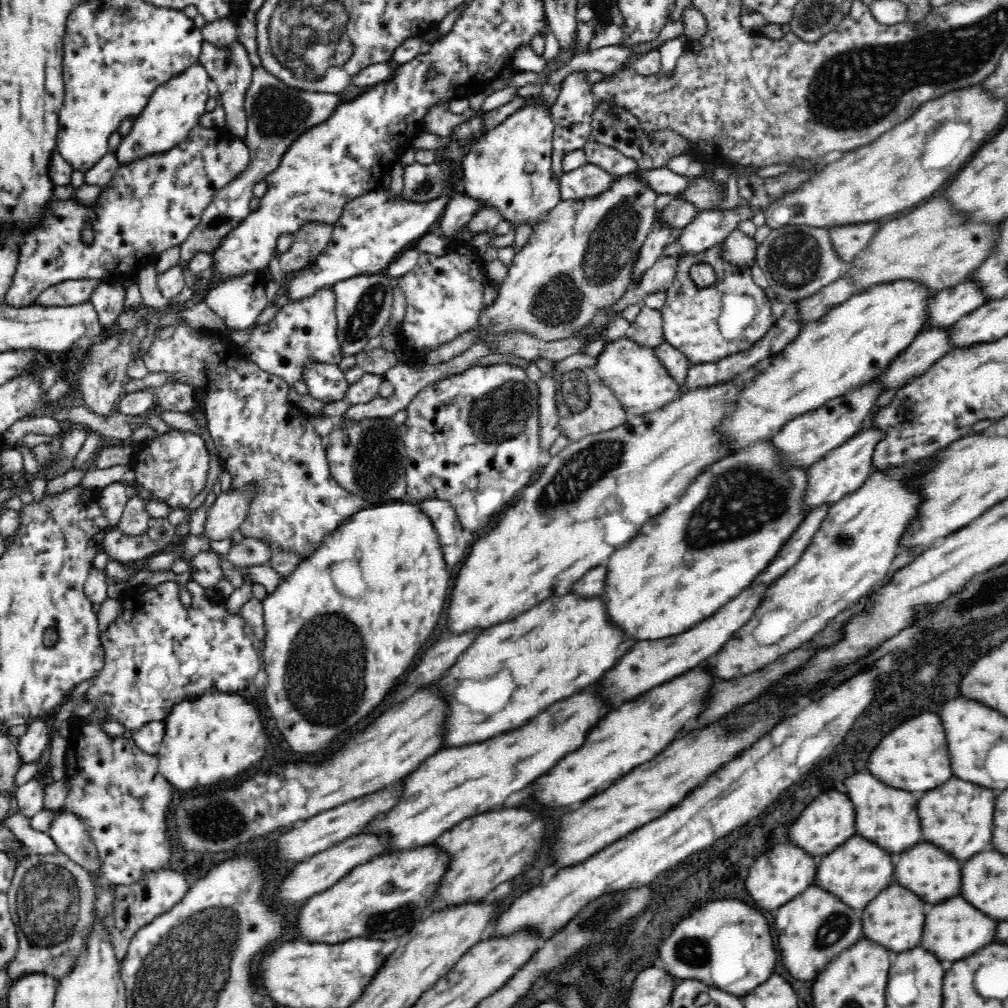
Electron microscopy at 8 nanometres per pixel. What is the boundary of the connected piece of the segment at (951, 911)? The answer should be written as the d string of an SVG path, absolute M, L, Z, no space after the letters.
M962 896L950 898L942 904L932 906L930 916L926 918L926 932L922 936L922 948L930 948L940 960L960 960L970 954L974 954L978 948L984 948L990 944L996 936L996 920L988 918L980 910L976 910L970 902L966 902Z

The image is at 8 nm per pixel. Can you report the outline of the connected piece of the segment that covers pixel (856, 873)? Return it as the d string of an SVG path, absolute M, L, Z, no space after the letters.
M854 836L854 838L846 840L846 844L838 846L834 852L830 852L822 858L815 884L822 884L822 888L829 889L844 904L850 904L852 908L864 908L870 900L874 900L878 896L880 890L888 888L892 884L892 880L894 880L892 856L878 844L874 844L862 836Z

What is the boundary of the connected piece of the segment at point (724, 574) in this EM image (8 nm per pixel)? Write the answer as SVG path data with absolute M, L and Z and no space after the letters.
M772 437L768 440L762 440L762 442L758 440L752 446L740 448L738 454L726 456L718 464L712 464L708 472L704 472L702 476L696 478L696 482L686 490L684 496L680 496L664 512L653 516L644 526L639 528L634 538L627 545L619 547L616 552L609 556L609 561L606 564L608 571L606 600L610 600L609 616L614 616L614 620L618 620L618 624L622 624L622 628L626 628L626 632L630 632L630 636L634 636L636 640L656 640L656 638L666 638L666 636L674 636L678 632L690 630L700 620L714 614L724 604L738 596L739 592L752 585L754 579L761 575L766 567L777 558L778 552L789 542L794 531L797 530L808 514L808 510L805 510L805 494L806 491L809 491L809 488L808 469L804 465L786 463L784 453L773 443Z

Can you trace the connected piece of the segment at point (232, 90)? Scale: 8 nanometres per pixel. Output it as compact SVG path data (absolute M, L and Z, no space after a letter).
M203 40L198 60L198 63L208 71L211 80L215 82L214 90L220 94L222 106L225 110L223 131L243 141L246 138L248 128L248 117L244 110L245 96L252 82L253 70L255 69L248 58L248 51L238 40L230 48L217 47L215 44Z

